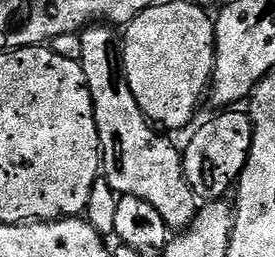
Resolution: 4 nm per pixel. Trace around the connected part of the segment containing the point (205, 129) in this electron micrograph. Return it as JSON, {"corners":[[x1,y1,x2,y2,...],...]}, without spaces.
{"corners":[[225,109,214,119,209,119,189,139,189,144,184,144,183,158,185,160,185,176,191,185,191,189,201,201,219,201,225,195,234,190,235,184,240,179,243,169,249,160,251,145,253,144,253,120,248,114,245,115,241,109]]}

